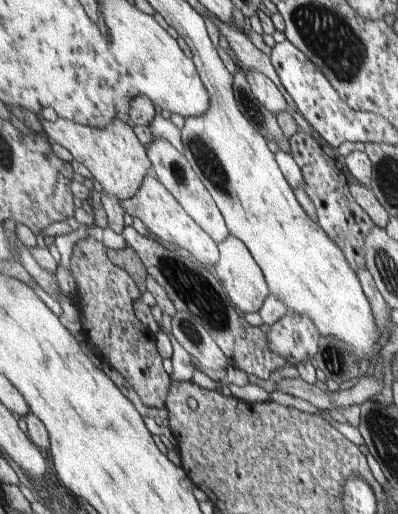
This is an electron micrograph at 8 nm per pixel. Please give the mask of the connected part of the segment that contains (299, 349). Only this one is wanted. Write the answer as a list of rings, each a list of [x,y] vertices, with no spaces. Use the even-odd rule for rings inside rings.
[[[293,314],[266,328],[269,346],[278,355],[286,356],[291,365],[314,359],[322,337],[319,327],[310,316]]]

